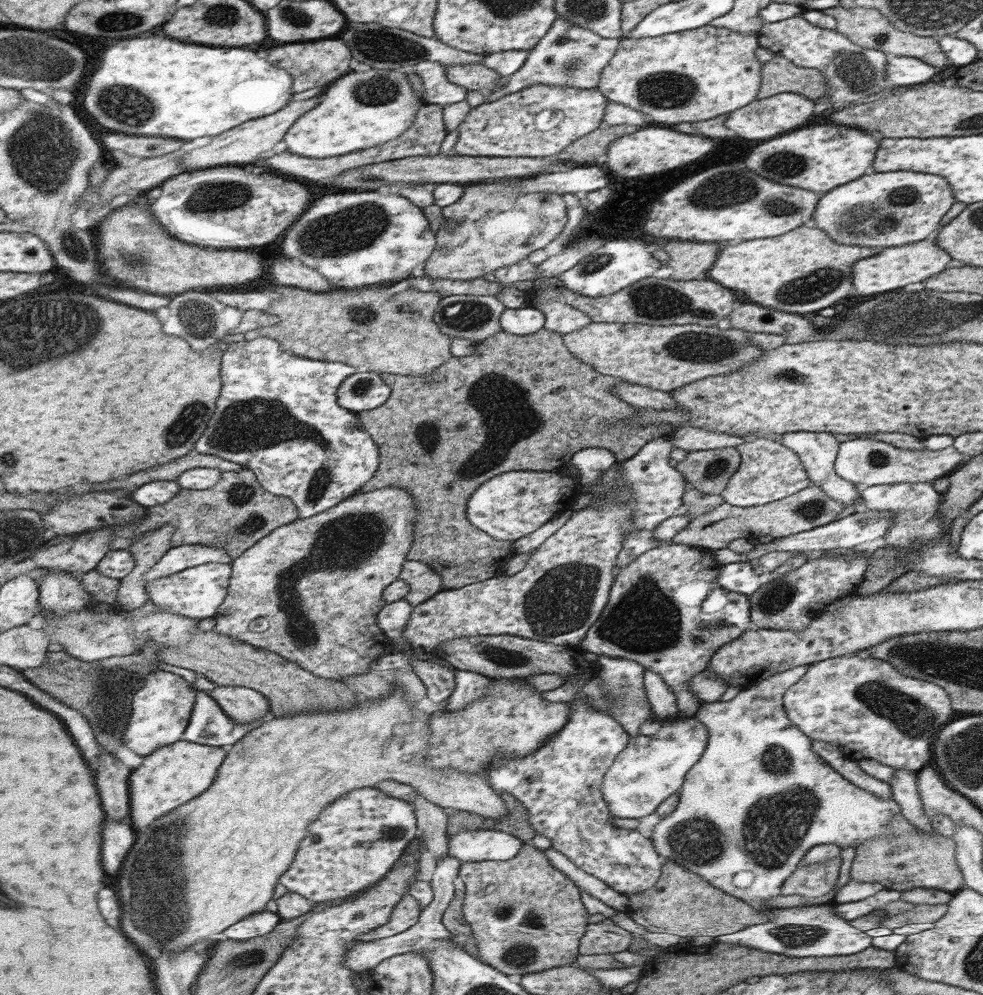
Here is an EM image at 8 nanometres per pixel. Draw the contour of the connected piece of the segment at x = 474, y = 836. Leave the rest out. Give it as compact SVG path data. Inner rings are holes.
M472 829L449 838L449 855L462 862L513 859L523 842L513 834L496 829Z

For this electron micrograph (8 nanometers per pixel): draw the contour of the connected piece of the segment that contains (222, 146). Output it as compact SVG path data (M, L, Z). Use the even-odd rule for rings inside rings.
M319 94L307 100L292 101L280 112L242 124L234 128L234 132L226 132L225 135L216 137L216 140L210 144L202 144L202 146L196 144L193 152L185 157L183 166L190 169L190 164L252 164L252 162L257 162L263 152L270 152L276 144L285 140L290 128L297 123L297 120L300 120L306 112L320 106L324 100L326 100L326 95Z

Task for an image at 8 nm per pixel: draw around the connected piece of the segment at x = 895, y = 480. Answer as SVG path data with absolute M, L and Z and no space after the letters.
M856 438L840 443L837 454L836 470L838 476L852 482L863 489L870 486L900 484L902 482L926 482L931 483L936 478L949 476L958 466L966 461L964 454L956 451L954 446L931 451L928 449L916 450L898 448L886 442Z

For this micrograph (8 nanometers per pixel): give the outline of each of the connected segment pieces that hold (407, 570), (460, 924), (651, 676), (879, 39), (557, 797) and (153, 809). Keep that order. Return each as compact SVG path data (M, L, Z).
M413 558L410 564L402 567L401 579L410 585L410 592L404 599L412 607L429 599L442 590L442 576L427 562L417 561Z
M459 875L456 876L456 878L454 878L454 899L452 899L449 904L448 904L448 907L444 910L444 913L443 913L443 916L442 916L442 923L444 924L444 927L446 927L446 929L448 931L450 931L450 933L452 934L462 934L462 935L465 935L467 937L470 938L470 940L467 940L466 941L466 944L464 944L464 948L470 952L472 954L473 957L475 957L476 959L482 961L482 963L486 964L486 960L481 960L480 958L480 955L479 955L479 952L477 951L477 946L476 946L476 936L473 934L472 932L472 926L470 926L470 924L467 924L465 918L464 918L464 913L463 913L463 910L462 910L462 905L464 903L464 900L465 900L465 897L466 897L466 886L464 884L464 882L462 882L462 878L460 878Z
M646 670L644 672L644 685L647 700L658 720L677 715L678 708L675 695L669 690L660 674Z
M840 5L822 10L824 14L833 16L836 19L835 30L844 33L854 44L860 44L862 48L880 49L885 52L888 57L895 56L911 56L919 58L936 68L946 68L949 66L949 57L942 50L938 37L917 36L911 32L904 32L895 28L895 26L879 12L866 12L866 7L862 8L862 12L850 12L854 8L842 8Z
M569 680L555 690L544 692L543 697L546 701L574 700L572 705L574 711L569 715L568 722L560 732L556 732L550 740L546 740L546 744L540 746L535 754L524 759L498 760L488 768L485 776L495 791L510 794L526 806L528 820L534 832L538 836L550 838L554 850L568 856L584 872L604 881L604 884L608 884L615 893L627 897L638 895L644 890L653 890L662 874L666 858L658 856L652 840L644 837L638 830L623 829L613 824L614 816L602 796L602 779L615 758L625 751L630 735L611 714L588 705L586 703L589 701L588 697L574 699L581 687L586 684L585 680Z
M186 739L176 744L164 746L162 750L145 758L144 766L133 772L132 816L138 828L148 828L162 816L174 812L176 808L188 804L190 800L202 796L216 782L220 766L226 763L228 752L222 747L198 744Z

